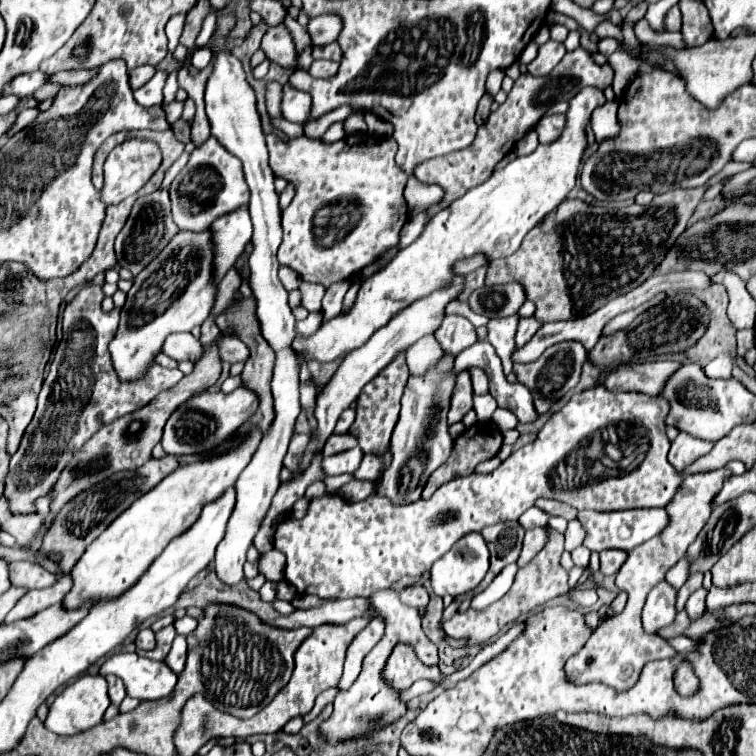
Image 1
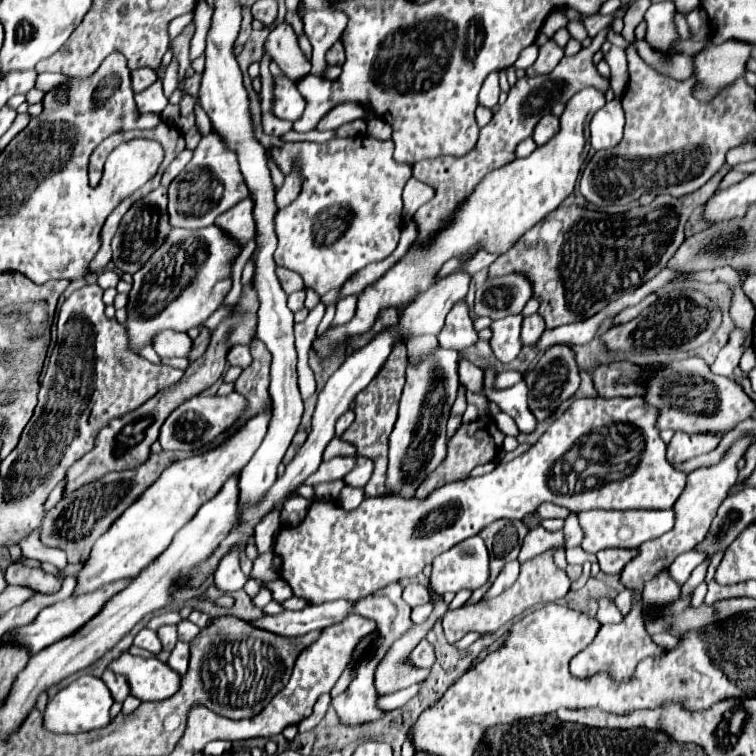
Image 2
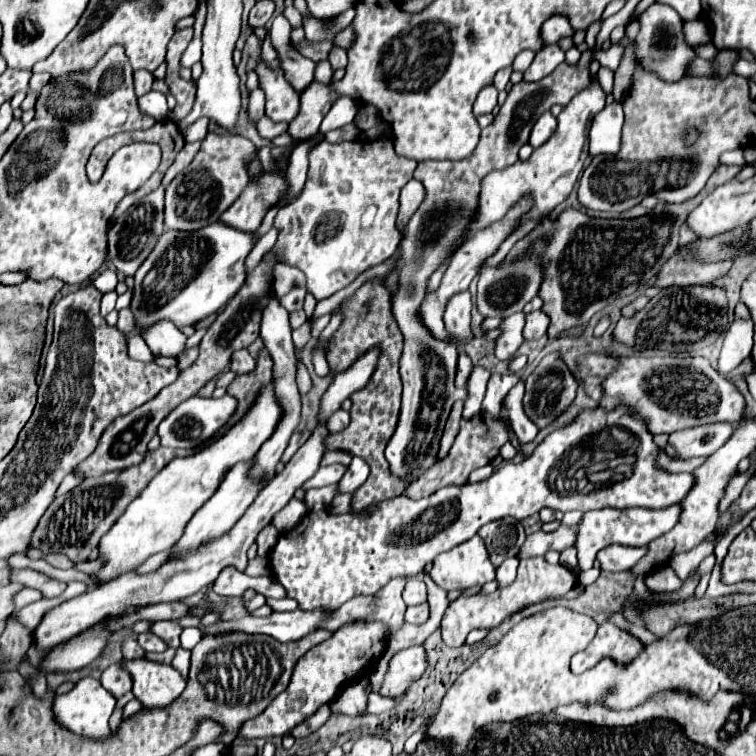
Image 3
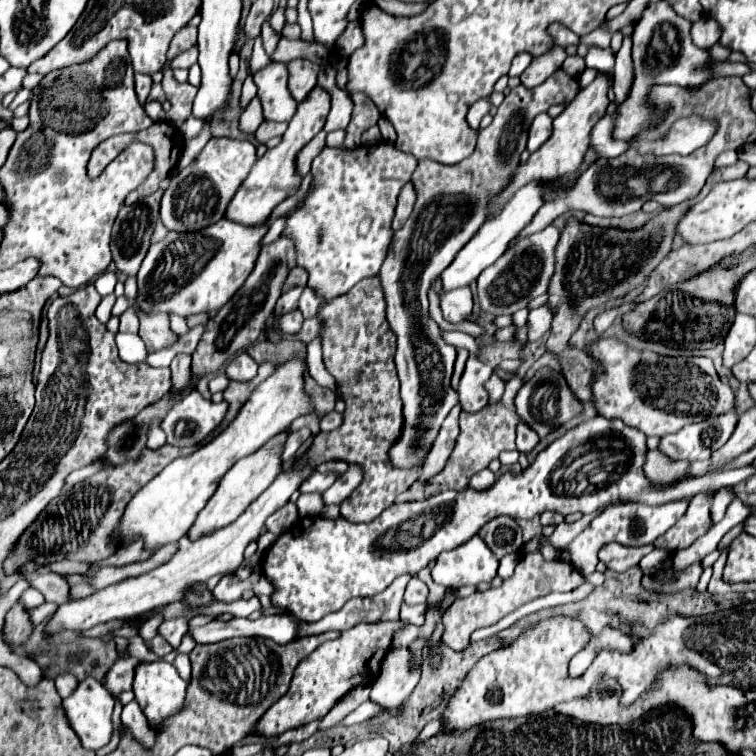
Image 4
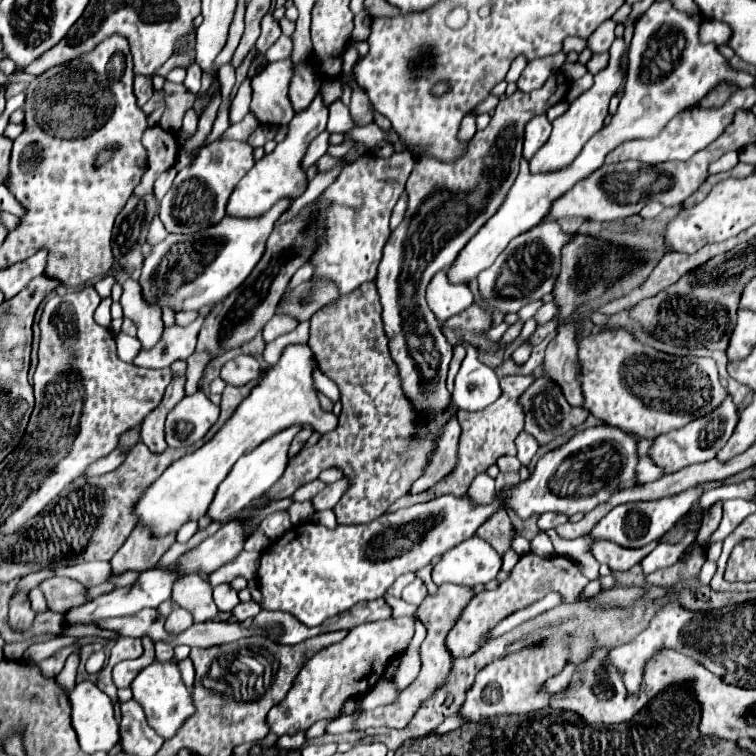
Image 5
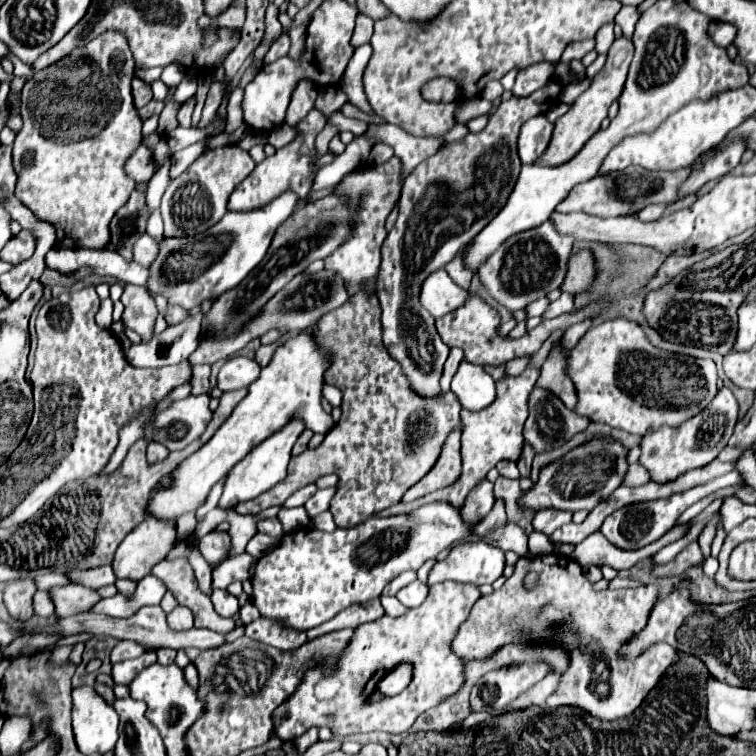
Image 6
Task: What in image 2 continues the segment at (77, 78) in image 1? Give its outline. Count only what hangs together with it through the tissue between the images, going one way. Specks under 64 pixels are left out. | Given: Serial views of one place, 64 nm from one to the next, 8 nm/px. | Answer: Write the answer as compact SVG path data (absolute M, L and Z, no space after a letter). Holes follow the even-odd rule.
M40 74L38 82L36 82L36 88L38 90L52 90L52 88L58 88L66 80L70 80L70 76L64 76L64 74Z

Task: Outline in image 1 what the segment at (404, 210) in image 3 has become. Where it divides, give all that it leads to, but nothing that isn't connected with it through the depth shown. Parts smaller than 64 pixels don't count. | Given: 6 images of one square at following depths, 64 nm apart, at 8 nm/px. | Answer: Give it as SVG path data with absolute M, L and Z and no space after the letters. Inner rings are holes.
M410 178L404 190L404 196L410 210L418 210L418 208L430 208L432 204L440 202L444 198L444 190L440 186L430 186L416 178Z

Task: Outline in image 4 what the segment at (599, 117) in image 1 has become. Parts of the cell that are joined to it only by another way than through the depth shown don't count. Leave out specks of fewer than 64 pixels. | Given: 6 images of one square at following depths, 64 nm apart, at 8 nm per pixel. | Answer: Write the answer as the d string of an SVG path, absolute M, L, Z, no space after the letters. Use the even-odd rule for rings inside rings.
M617 112L613 115L605 114L592 128L590 146L594 146L594 152L604 154L606 158L616 158L628 148L628 144L624 140L614 138L614 122L616 122L617 116Z

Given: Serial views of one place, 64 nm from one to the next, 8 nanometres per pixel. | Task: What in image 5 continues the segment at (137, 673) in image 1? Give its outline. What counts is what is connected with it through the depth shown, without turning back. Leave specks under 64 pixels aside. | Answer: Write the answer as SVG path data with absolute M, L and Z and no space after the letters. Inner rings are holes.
M154 660L150 666L140 670L140 674L134 678L130 688L134 692L134 700L144 708L150 728L154 728L166 740L174 736L174 732L180 728L180 724L182 724L182 720L186 720L186 716L194 714L194 704L190 700L190 690L182 682L176 662Z

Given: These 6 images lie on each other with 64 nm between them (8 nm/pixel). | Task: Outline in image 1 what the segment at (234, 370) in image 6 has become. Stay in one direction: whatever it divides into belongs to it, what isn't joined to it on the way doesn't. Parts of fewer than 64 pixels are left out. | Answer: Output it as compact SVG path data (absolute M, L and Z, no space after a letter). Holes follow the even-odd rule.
M220 334L218 336L218 352L220 352L220 360L224 360L224 362L230 362L230 364L234 364L234 362L244 362L246 358L248 358L248 348L246 348L246 344L242 342L242 340L238 340L234 334L230 336L226 336L226 334Z

